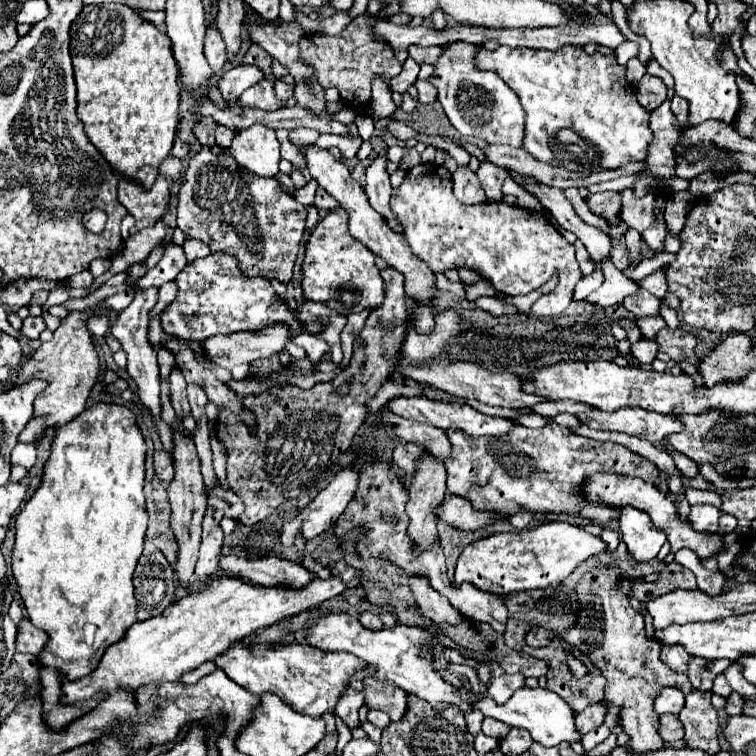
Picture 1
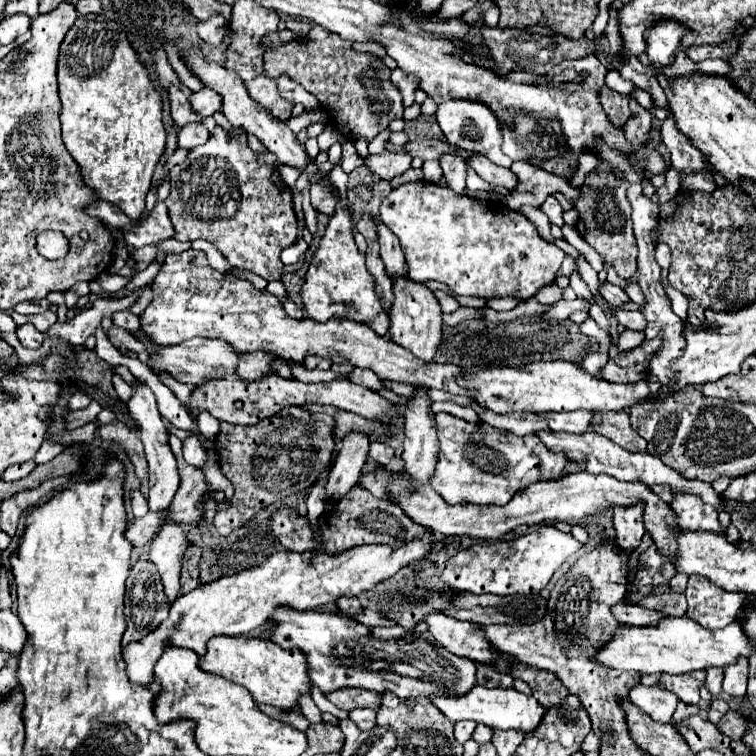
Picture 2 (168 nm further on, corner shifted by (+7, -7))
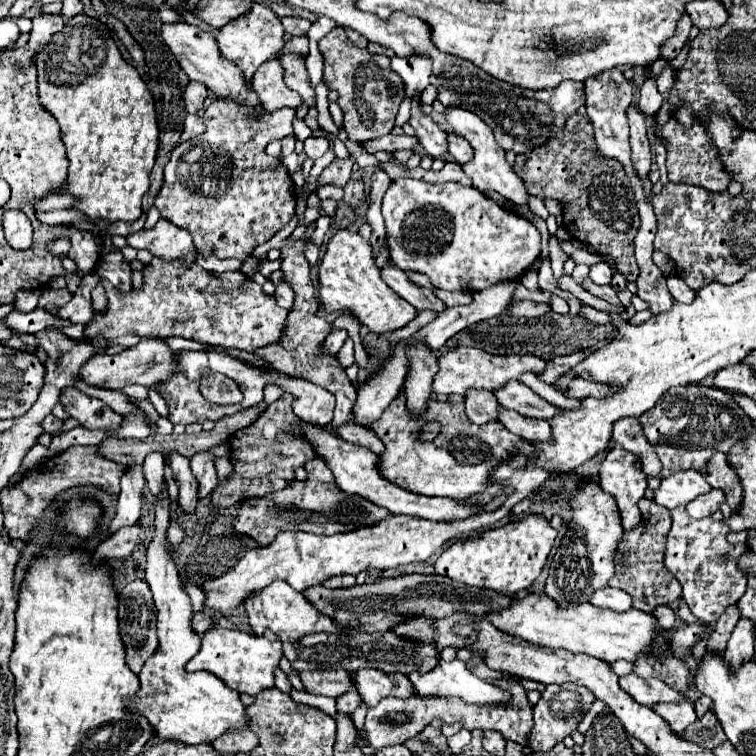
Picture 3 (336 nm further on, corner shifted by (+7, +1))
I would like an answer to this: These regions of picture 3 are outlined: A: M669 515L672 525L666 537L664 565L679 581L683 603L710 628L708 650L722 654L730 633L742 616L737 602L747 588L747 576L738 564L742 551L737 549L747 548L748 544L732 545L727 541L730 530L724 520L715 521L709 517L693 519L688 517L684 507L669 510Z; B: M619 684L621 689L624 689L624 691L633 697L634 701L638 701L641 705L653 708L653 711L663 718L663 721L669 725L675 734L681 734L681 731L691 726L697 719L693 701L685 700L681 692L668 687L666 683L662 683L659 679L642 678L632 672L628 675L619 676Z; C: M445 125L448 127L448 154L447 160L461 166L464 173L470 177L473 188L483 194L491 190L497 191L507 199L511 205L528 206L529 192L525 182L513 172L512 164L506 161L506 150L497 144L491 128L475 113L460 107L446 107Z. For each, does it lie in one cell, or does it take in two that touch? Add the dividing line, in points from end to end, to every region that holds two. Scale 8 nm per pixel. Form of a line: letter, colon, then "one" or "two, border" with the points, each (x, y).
A: two, border (736, 604), (731, 604), (714, 621), (711, 627)
B: two, border (684, 699), (656, 703), (652, 707)
C: two, border (449, 131), (462, 136), (471, 147), (471, 157), (460, 165)

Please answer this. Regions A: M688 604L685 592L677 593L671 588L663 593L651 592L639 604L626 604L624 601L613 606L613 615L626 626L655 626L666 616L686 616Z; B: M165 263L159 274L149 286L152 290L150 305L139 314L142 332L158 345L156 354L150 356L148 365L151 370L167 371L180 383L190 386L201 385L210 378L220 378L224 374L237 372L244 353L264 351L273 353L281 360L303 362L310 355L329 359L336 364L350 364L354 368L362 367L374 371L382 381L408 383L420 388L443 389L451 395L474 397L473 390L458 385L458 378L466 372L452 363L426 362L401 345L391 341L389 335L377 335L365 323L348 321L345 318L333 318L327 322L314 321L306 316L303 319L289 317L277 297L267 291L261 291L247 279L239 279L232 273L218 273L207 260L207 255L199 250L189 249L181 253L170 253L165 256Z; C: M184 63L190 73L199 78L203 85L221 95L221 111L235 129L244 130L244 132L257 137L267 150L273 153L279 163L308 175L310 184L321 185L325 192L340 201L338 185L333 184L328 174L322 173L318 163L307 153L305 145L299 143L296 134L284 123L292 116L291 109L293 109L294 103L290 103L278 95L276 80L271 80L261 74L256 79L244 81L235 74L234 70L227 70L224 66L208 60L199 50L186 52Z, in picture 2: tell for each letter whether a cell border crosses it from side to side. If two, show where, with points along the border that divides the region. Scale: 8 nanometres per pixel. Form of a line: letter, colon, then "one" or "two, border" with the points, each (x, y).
A: two, border (638, 605), (657, 609), (666, 615)
B: two, border (158, 346), (172, 345), (185, 339), (200, 336), (223, 339), (241, 354)
C: two, border (245, 81), (243, 85), (247, 92), (283, 121)

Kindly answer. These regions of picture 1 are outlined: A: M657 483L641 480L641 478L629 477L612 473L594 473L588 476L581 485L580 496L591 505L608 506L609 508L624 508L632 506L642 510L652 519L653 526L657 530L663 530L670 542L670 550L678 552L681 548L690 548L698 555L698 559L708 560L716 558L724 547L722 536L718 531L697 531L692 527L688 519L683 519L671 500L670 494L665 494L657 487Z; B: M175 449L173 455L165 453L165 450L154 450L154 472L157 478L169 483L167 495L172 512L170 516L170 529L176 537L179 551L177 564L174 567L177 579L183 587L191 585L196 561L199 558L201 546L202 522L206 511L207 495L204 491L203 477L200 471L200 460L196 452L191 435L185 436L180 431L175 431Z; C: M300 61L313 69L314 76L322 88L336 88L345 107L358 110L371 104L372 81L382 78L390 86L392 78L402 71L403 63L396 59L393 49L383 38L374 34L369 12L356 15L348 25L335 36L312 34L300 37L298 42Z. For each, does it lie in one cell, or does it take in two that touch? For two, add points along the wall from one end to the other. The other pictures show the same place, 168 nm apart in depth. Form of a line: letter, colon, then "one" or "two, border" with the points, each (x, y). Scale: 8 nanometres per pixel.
A: one
B: two, border (172, 456), (174, 472), (171, 480), (168, 482)
C: one

